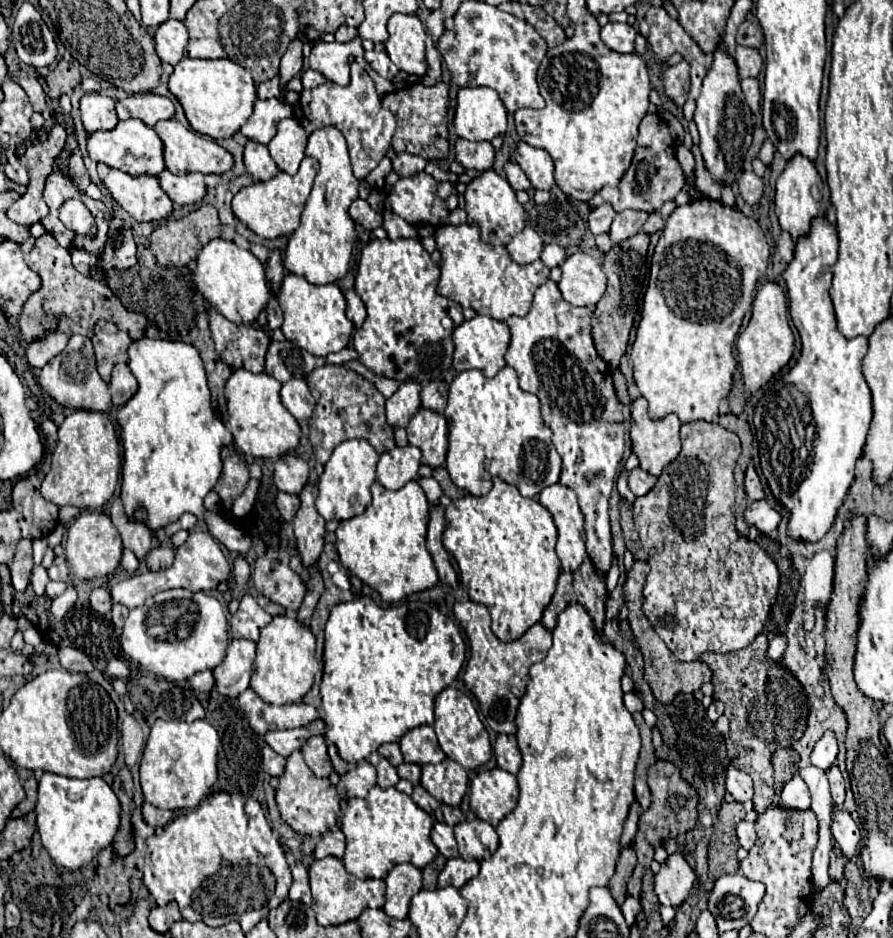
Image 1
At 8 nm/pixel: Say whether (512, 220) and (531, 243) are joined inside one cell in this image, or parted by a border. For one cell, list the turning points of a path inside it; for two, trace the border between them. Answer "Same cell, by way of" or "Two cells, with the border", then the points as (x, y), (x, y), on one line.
Two cells, with the border (506, 246), (512, 240), (512, 237), (516, 235), (516, 233), (522, 231), (522, 229), (525, 227), (525, 224), (527, 224), (529, 220)

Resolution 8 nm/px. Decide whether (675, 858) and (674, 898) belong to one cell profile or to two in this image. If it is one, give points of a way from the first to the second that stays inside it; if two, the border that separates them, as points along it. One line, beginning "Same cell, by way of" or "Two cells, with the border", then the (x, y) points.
Same cell, by way of (677, 885)

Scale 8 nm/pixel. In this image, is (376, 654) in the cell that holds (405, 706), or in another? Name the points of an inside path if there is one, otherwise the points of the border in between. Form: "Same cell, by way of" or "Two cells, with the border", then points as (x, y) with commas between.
Same cell, by way of (394, 680)

